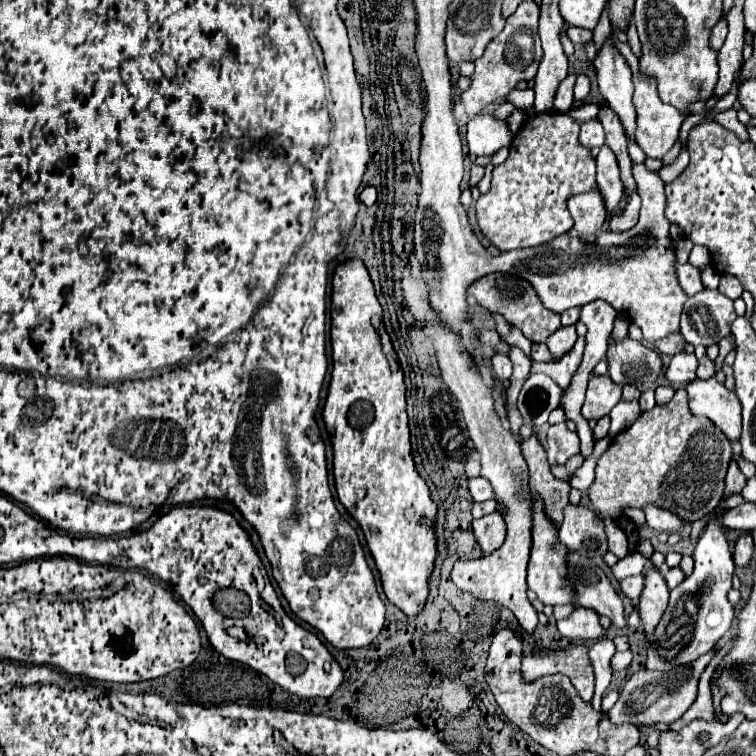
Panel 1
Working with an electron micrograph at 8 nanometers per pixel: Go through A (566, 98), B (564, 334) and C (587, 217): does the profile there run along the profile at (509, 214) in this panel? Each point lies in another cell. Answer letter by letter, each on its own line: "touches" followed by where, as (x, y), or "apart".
A: touches (559, 111)
B: apart
C: touches (568, 207)

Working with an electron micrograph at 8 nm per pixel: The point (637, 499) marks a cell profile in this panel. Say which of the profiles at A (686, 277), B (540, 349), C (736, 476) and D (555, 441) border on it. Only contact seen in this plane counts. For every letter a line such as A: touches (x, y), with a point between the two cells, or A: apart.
A: apart
B: apart
C: touches (725, 476)
D: apart

